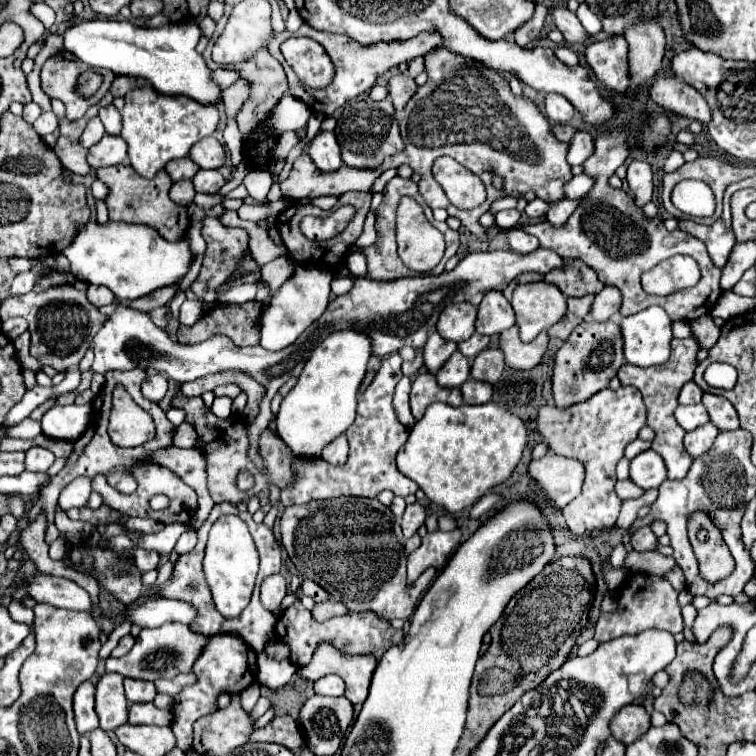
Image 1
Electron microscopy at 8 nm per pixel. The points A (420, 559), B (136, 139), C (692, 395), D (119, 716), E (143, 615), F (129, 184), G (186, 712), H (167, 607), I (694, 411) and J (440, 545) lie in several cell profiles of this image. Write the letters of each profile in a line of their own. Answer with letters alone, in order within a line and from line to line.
A J
B
C
D
E H
F
G
I

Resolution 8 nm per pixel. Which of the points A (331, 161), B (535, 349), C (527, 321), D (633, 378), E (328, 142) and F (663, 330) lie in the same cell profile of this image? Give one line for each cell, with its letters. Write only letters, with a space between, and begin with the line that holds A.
A E
B
C
D
F

